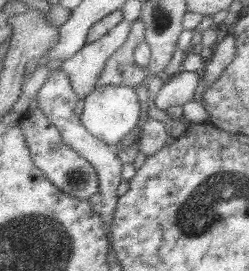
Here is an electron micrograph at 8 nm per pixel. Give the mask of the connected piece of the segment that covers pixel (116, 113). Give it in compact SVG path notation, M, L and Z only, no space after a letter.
M110 85L100 90L94 90L93 93L85 100L85 109L82 114L82 119L86 127L99 137L110 143L113 147L116 143L124 141L142 121L142 103L140 97L136 93L133 86L114 86Z

